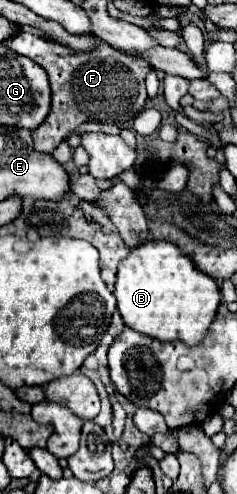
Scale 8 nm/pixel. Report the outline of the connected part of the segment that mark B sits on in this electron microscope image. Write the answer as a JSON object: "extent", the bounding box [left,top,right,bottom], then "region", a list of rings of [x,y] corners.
{"extent":[114,240,220,346],"region":[[[148,240],[128,252],[118,266],[114,296],[126,326],[162,342],[180,340],[188,346],[200,344],[220,304],[220,288],[212,276],[198,270],[192,256],[168,240]]]}

